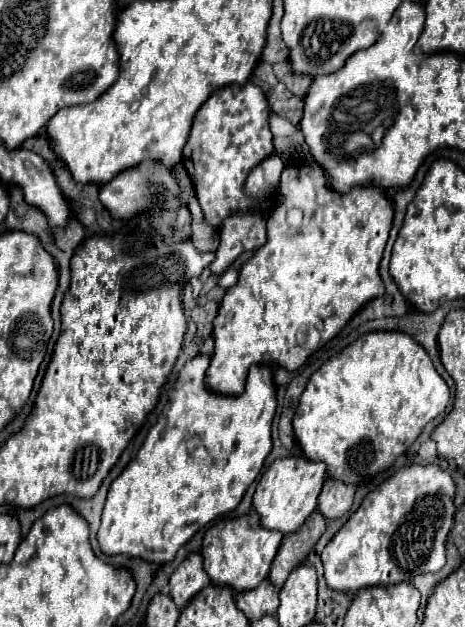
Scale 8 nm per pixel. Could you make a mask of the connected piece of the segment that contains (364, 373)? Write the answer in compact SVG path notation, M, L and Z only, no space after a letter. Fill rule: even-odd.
M377 331L347 345L339 357L323 363L309 379L293 417L295 437L311 461L323 461L327 473L349 485L359 485L389 469L421 435L423 427L449 405L449 387L437 375L425 349L401 331Z

